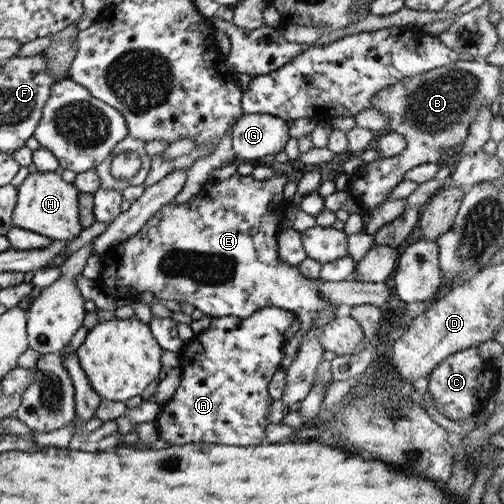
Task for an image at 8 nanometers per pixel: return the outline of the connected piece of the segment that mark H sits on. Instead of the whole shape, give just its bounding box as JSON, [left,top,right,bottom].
[11,172,81,241]

